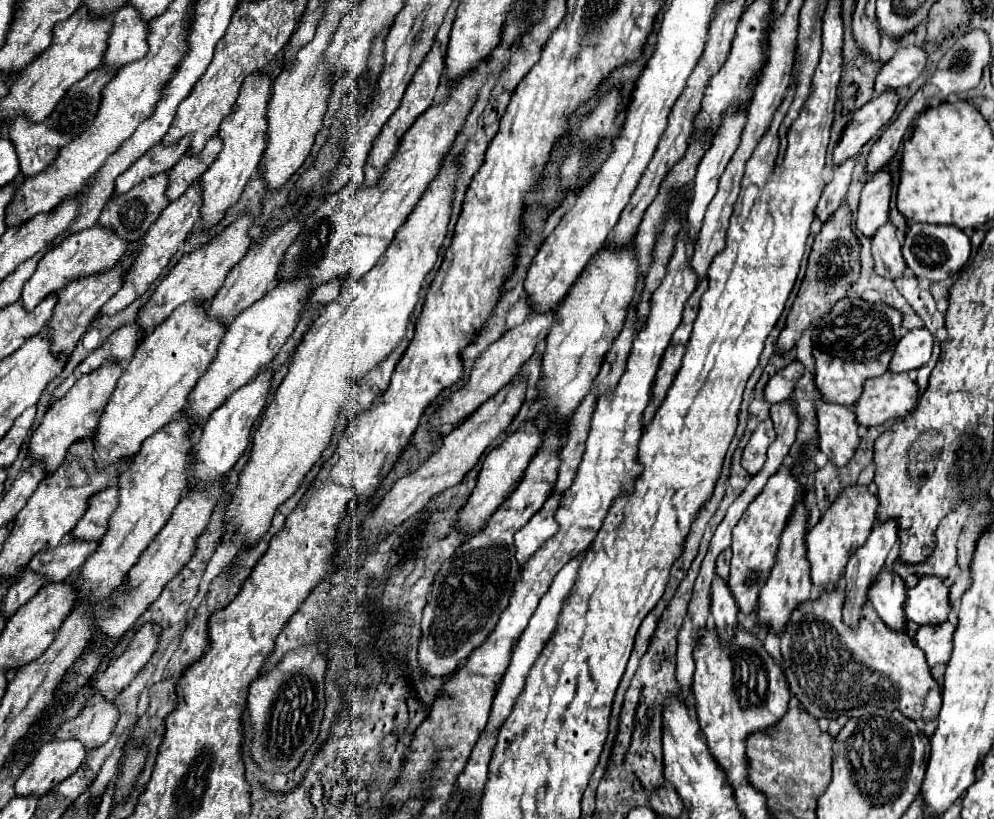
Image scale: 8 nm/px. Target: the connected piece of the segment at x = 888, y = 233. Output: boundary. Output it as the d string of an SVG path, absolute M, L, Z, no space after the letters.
M885 223L871 239L871 255L877 275L885 279L897 279L905 275L901 243L897 241L895 227L891 223Z

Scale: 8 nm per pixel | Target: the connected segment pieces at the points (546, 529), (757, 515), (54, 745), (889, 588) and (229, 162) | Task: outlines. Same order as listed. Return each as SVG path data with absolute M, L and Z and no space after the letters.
M553 493L549 495L549 499L545 501L543 509L539 513L533 515L533 519L521 527L515 533L515 559L519 565L523 565L525 561L529 561L529 557L547 541L557 533L557 521L553 517L557 505L559 505L561 497L553 497Z
M783 465L767 481L761 495L749 505L747 513L733 529L733 543L731 543L733 557L731 557L731 575L729 575L727 585L739 605L739 611L745 615L749 615L751 611L757 609L759 591L765 585L765 581L769 577L769 569L775 563L781 531L785 529L787 519L789 519L793 507L797 505L799 495L801 495L801 485L799 485L797 477L793 475L793 471L789 471L789 467Z
M53 739L51 743L41 745L41 749L37 749L37 757L29 763L29 769L25 769L17 779L15 797L43 797L65 777L73 775L85 757L87 751L79 741Z
M883 569L877 575L877 581L873 581L873 589L869 589L869 601L865 603L865 609L861 611L857 629L843 623L841 609L845 603L843 591L825 591L817 599L809 599L797 609L793 609L789 623L785 625L781 637L781 657L783 657L783 671L789 683L791 693L801 701L801 705L807 709L807 713L815 719L827 717L837 719L841 715L847 717L863 717L871 715L875 709L897 709L909 719L923 719L931 721L938 717L942 706L941 688L937 681L931 677L931 669L925 661L925 653L917 649L917 645L907 637L905 633L905 581L889 569Z
M263 73L249 75L241 85L241 93L233 105L233 113L229 113L219 125L217 135L223 141L223 149L215 159L215 163L199 179L201 199L203 199L203 205L199 209L201 229L211 229L225 217L227 209L233 207L241 197L241 191L249 181L249 177L257 171L257 165L265 149L265 129L267 129L265 111L267 111L267 101L271 97L271 87L273 87L271 81L273 79L263 77Z

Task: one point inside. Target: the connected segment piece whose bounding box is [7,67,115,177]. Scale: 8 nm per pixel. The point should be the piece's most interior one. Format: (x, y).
(37, 143)

